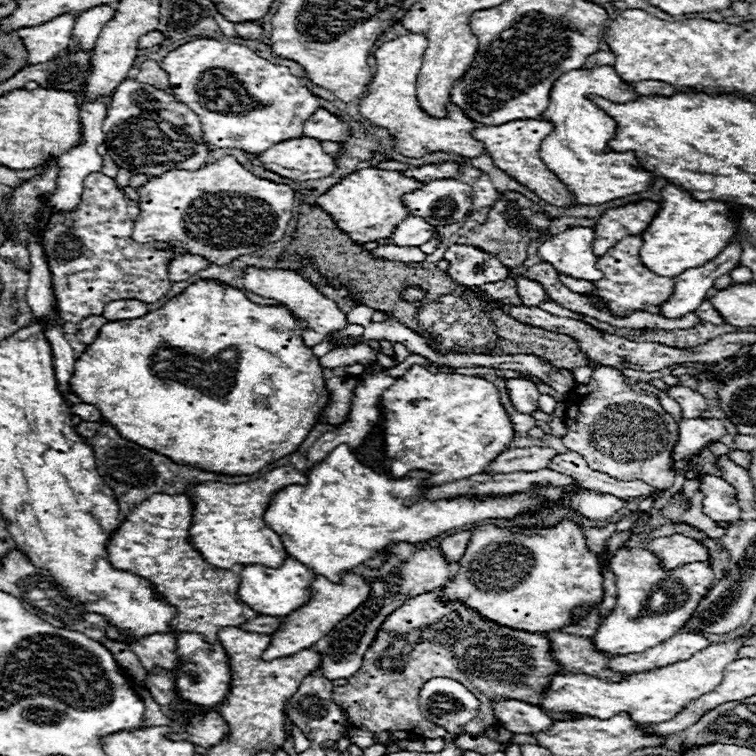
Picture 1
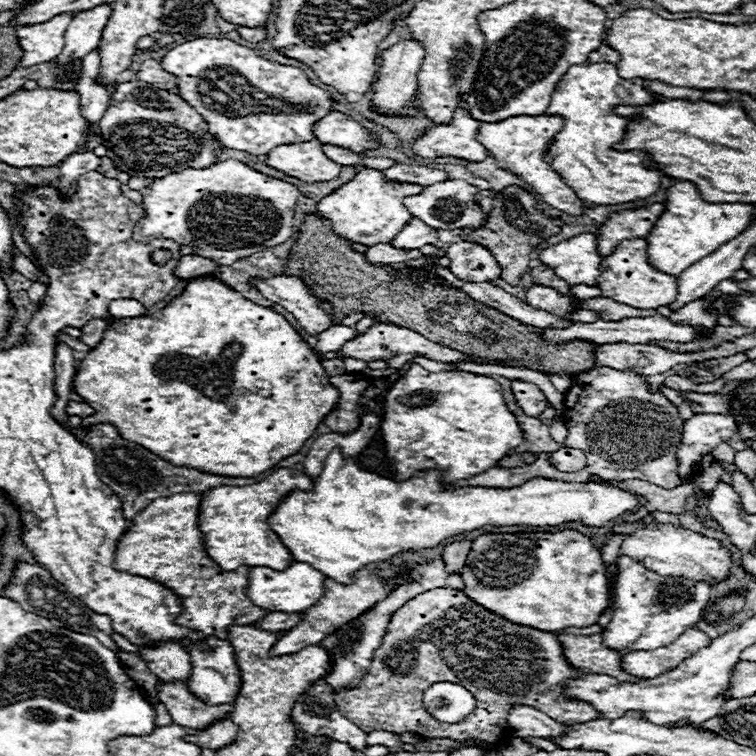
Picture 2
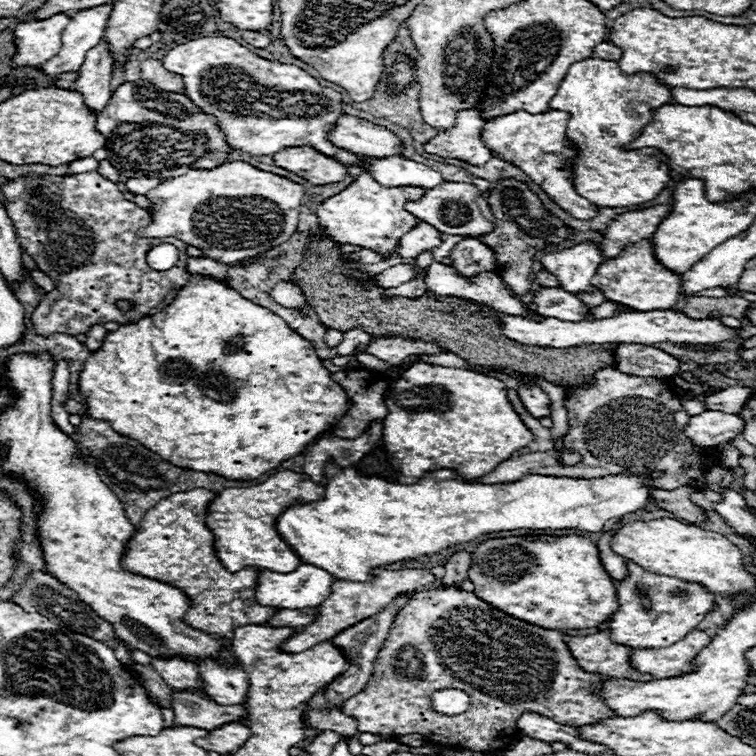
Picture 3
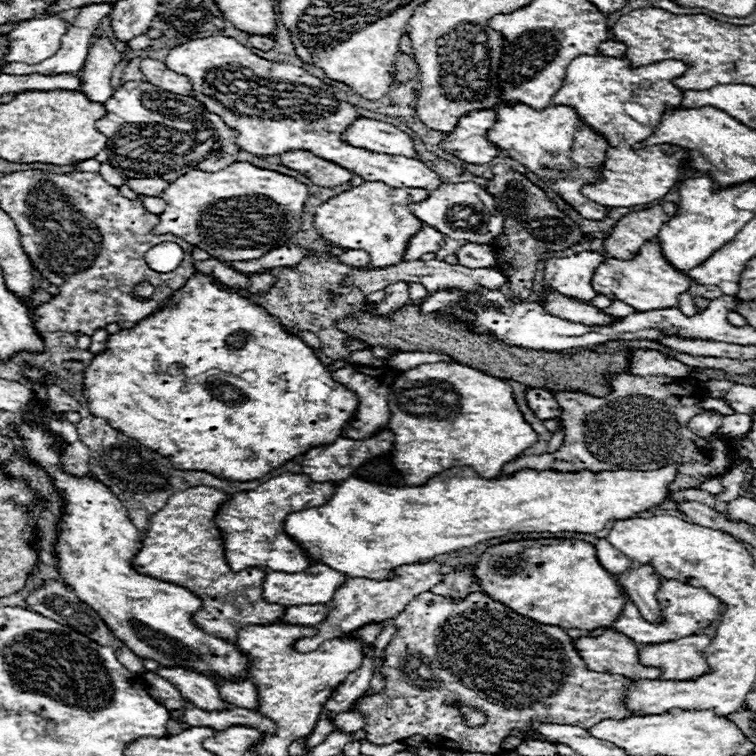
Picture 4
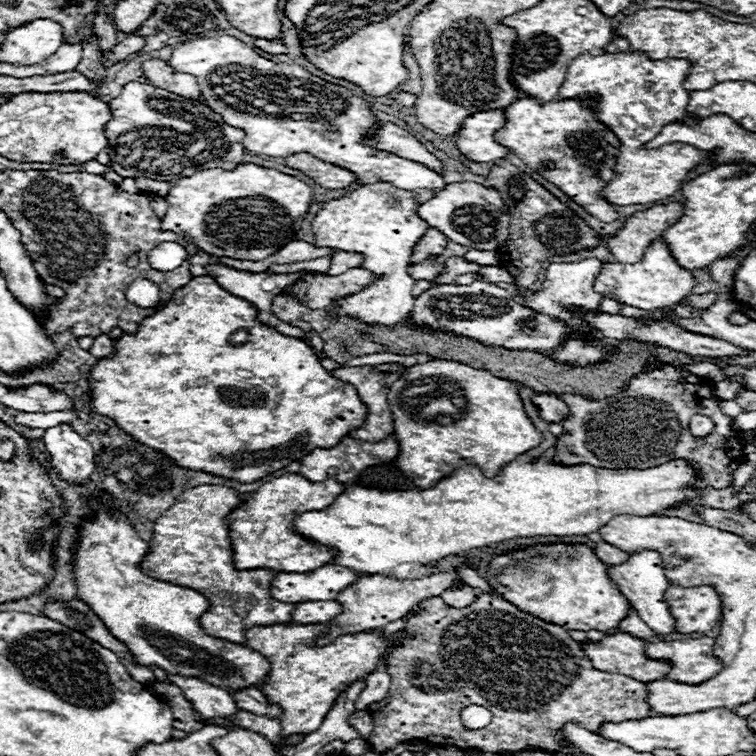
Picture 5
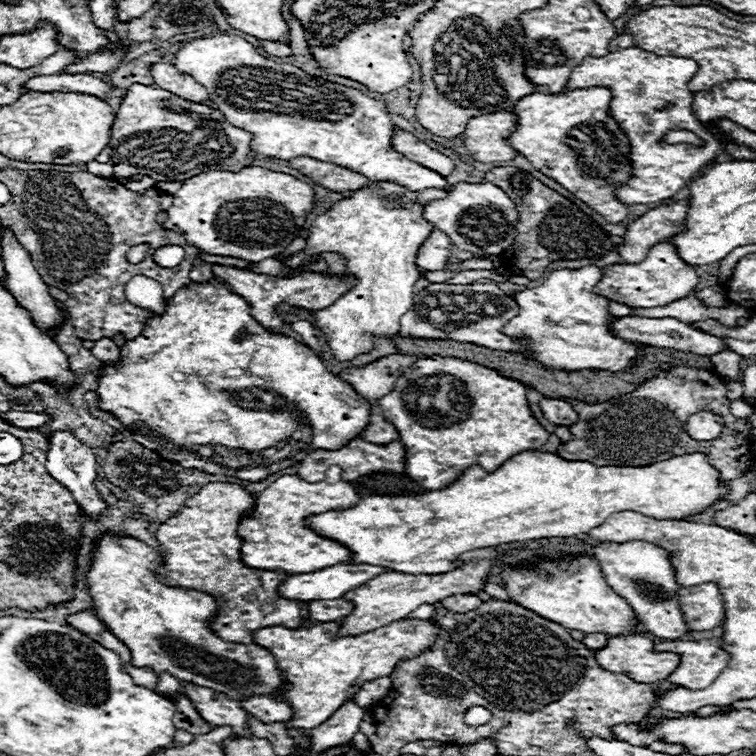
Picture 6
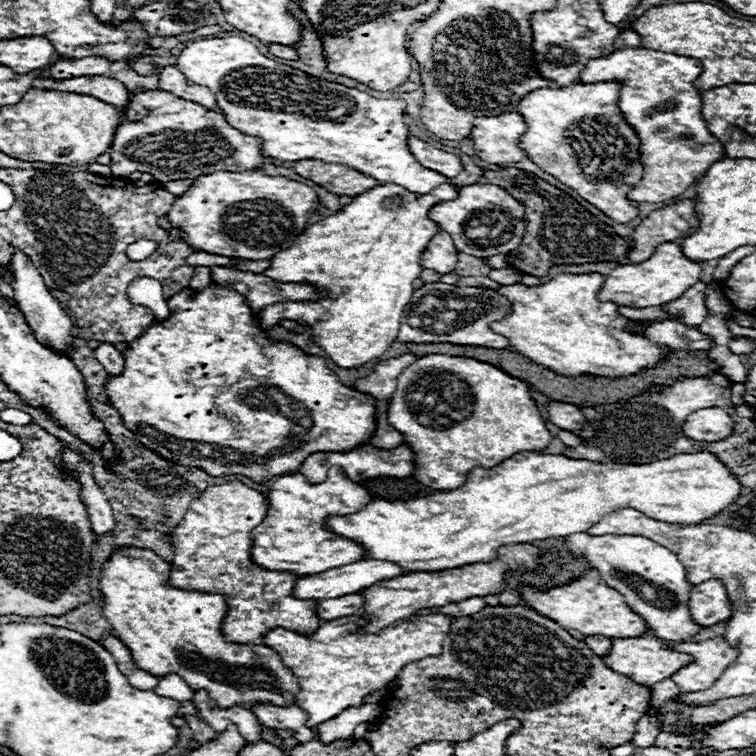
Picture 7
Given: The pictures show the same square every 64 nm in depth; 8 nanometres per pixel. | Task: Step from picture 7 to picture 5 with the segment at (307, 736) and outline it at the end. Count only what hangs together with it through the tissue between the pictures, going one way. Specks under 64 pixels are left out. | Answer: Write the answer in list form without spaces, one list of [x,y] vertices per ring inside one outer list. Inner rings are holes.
[[[242,688],[238,692],[230,692],[234,696],[234,702],[238,704],[238,708],[254,712],[258,716],[270,716],[270,718],[278,718],[280,710],[276,704],[268,704],[266,696],[258,690],[258,688]]]

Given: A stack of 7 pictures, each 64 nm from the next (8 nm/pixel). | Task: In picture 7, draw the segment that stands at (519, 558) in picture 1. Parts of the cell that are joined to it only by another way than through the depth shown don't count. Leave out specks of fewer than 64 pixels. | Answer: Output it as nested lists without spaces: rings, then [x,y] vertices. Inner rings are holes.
[[[590,568],[582,576],[572,578],[568,584],[552,586],[548,590],[536,590],[532,586],[522,586],[520,600],[524,606],[540,612],[542,616],[558,622],[566,630],[578,630],[584,636],[602,634],[606,638],[634,638],[648,632],[646,622],[630,610],[622,594],[606,586],[598,570]]]

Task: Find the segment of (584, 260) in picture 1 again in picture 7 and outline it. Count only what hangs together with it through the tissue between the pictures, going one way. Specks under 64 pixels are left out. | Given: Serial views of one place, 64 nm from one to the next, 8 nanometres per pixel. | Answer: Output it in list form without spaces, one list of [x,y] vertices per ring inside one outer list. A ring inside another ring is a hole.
[[[598,272],[588,274],[556,274],[552,280],[540,286],[532,286],[526,290],[522,284],[502,286],[498,292],[502,292],[514,306],[514,312],[506,316],[502,322],[494,322],[494,332],[506,336],[520,352],[522,356],[530,356],[536,364],[542,364],[546,368],[554,368],[554,372],[566,372],[566,376],[578,376],[578,372],[594,372],[594,376],[630,376],[630,372],[640,372],[642,368],[652,368],[658,360],[662,360],[664,354],[670,352],[670,348],[660,348],[658,344],[642,338],[632,336],[624,330],[624,326],[630,322],[628,318],[618,314],[616,304],[606,304],[596,298],[598,288],[604,284],[604,276]]]

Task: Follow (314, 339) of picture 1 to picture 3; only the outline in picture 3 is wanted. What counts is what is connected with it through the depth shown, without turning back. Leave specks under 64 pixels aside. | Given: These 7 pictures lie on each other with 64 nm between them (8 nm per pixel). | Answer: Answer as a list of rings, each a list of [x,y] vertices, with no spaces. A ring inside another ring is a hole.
[[[278,282],[270,290],[270,296],[272,296],[272,300],[278,300],[278,304],[282,304],[286,308],[298,308],[300,314],[308,314],[304,294],[302,294],[300,286],[294,282]]]

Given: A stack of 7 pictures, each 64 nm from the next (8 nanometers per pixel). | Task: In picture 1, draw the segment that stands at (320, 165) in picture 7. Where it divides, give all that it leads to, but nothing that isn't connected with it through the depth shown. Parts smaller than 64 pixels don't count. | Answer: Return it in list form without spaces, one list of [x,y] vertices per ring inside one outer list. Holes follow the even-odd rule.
[[[292,138],[258,154],[262,168],[296,182],[318,180],[334,172],[334,158],[322,150],[316,138]]]

